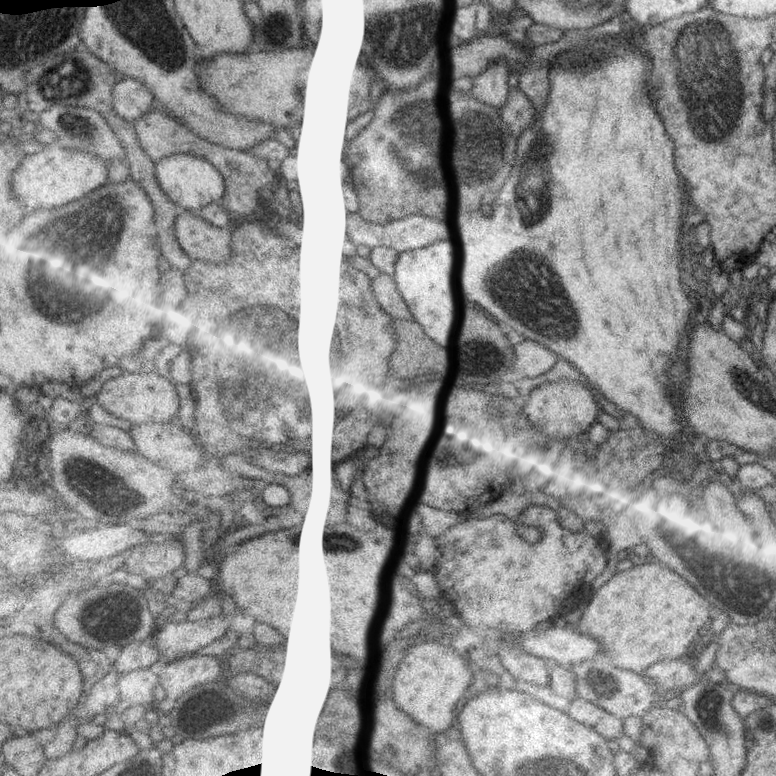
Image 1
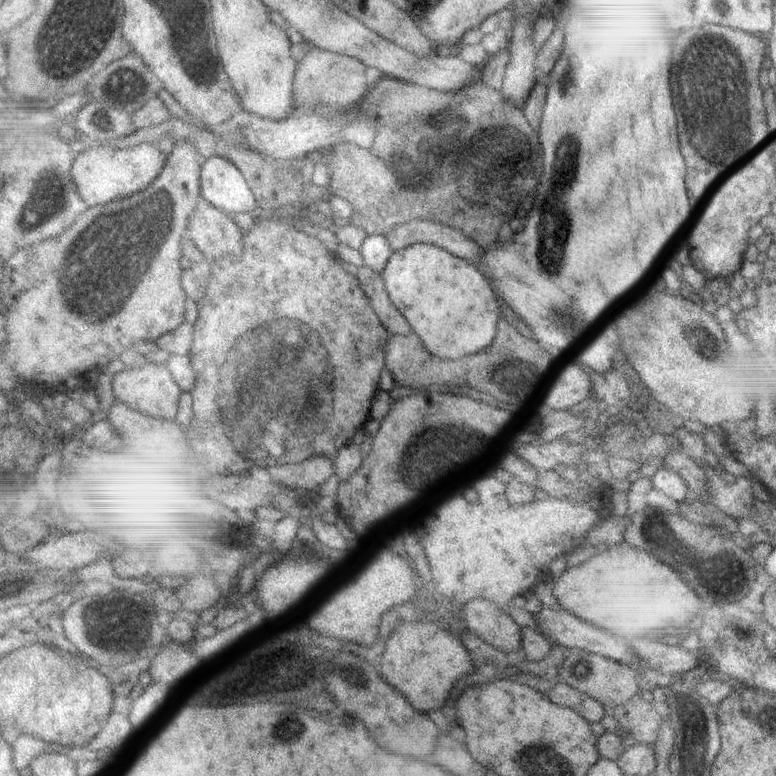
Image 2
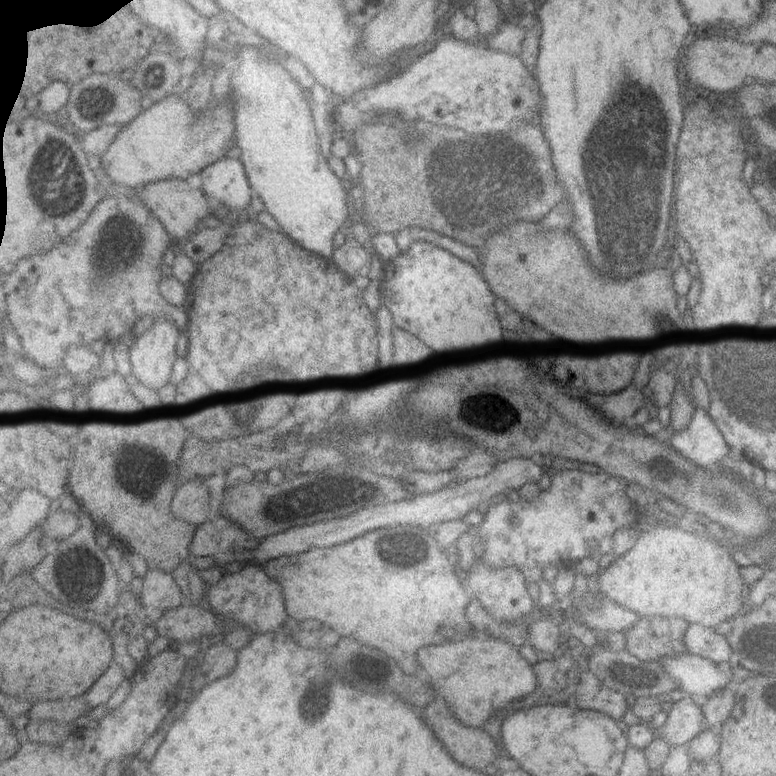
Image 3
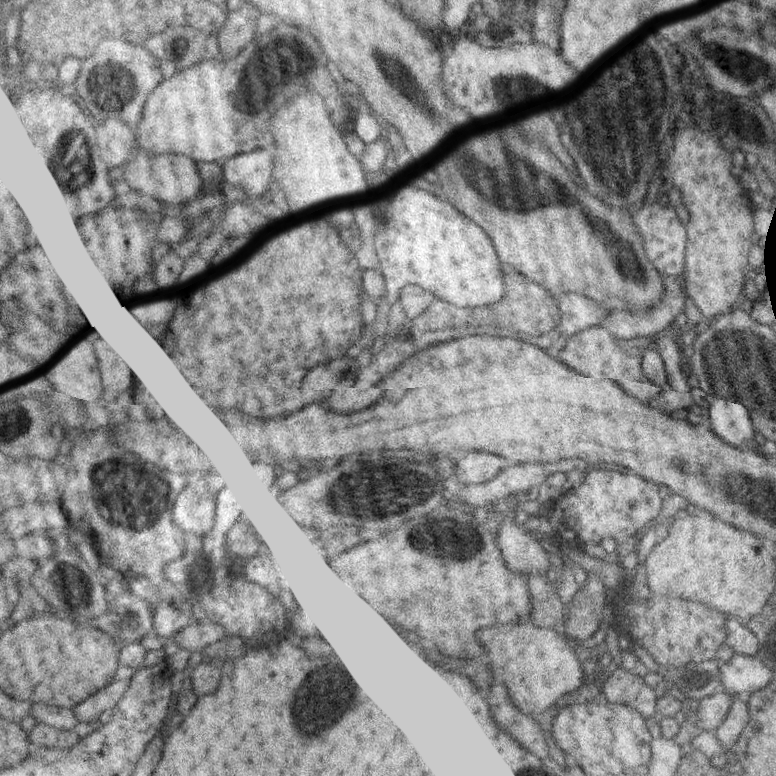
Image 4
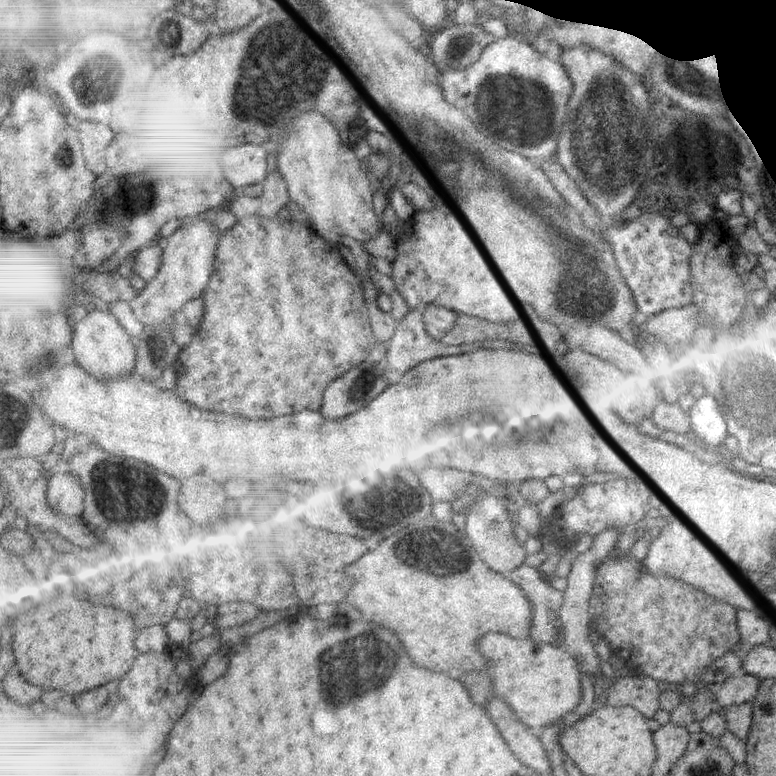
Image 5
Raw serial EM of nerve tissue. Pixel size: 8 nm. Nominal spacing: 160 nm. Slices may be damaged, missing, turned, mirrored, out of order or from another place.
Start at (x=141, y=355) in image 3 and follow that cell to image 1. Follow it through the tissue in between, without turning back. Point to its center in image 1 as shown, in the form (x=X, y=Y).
(x=141, y=398)

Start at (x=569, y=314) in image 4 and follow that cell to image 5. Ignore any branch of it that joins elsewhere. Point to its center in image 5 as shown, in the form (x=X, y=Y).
(x=602, y=343)

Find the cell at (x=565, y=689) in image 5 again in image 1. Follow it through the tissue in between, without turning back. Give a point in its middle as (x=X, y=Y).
(x=432, y=679)

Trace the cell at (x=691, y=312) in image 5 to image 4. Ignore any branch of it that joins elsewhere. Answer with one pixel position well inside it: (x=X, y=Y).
(x=623, y=325)

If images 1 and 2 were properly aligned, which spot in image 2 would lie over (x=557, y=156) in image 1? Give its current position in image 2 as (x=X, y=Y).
(x=576, y=172)

